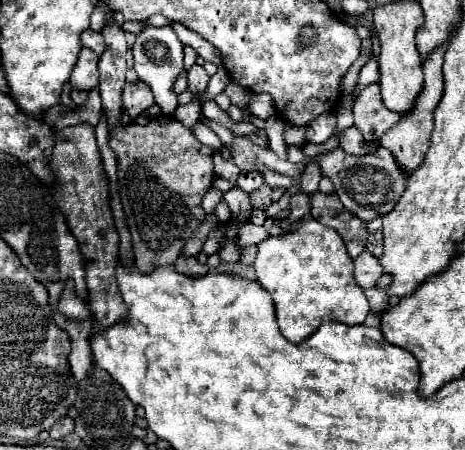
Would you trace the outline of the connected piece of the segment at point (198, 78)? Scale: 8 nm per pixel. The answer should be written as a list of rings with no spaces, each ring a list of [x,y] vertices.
[[[197,63],[187,71],[187,81],[189,81],[189,89],[195,93],[195,95],[201,95],[207,87],[207,81],[209,81],[209,75],[205,73],[203,67],[199,67]]]

